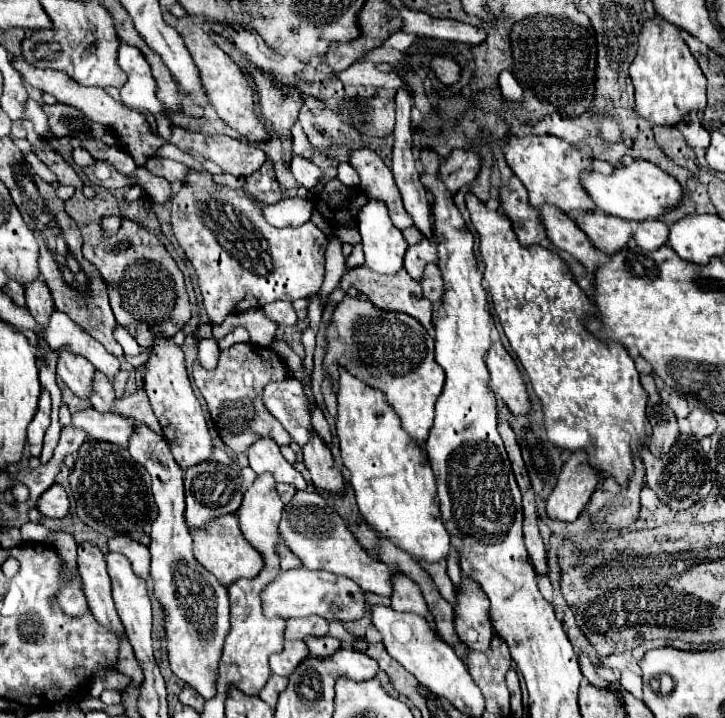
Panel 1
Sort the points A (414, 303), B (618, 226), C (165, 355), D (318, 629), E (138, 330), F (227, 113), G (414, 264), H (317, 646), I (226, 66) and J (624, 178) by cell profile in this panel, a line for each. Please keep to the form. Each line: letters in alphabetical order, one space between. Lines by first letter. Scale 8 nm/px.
A
B
C
D
E
F I
G
H
J

